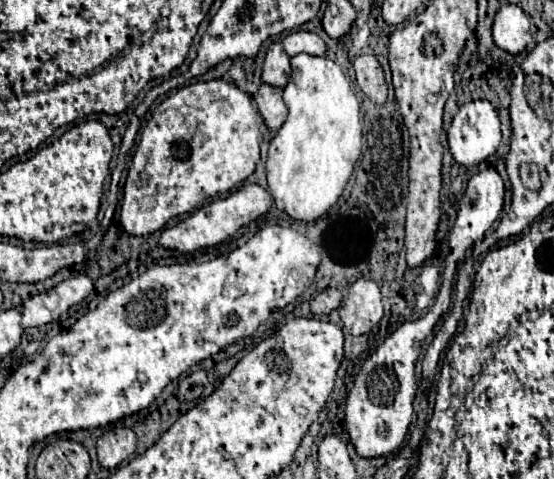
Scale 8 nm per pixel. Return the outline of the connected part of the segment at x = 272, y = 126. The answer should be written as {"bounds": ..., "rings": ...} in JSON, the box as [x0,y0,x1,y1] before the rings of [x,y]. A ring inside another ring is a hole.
{"bounds":[255,84,287,132],"rings":[[[261,84],[259,94],[255,98],[265,124],[273,132],[277,132],[283,126],[285,118],[287,118],[287,106],[285,106],[281,94],[283,94],[281,88],[275,88],[275,86],[269,86],[269,84]]]}

